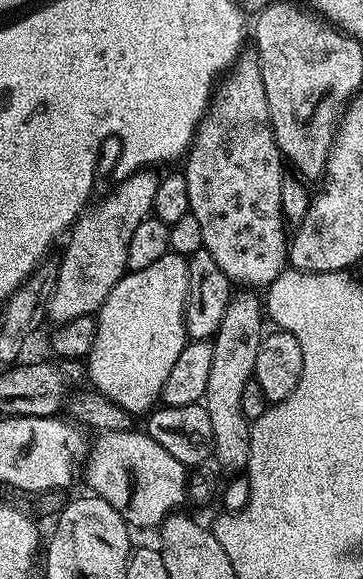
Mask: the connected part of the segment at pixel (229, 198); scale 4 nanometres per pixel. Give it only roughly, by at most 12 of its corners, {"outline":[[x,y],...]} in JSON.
{"outline":[[259,55],[234,58],[185,157],[236,286],[289,265],[285,158]]}

